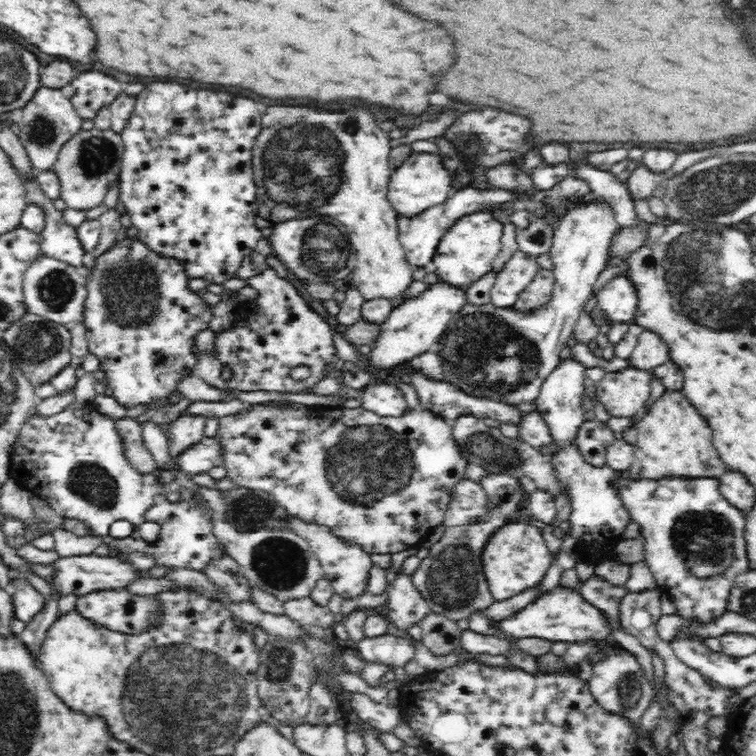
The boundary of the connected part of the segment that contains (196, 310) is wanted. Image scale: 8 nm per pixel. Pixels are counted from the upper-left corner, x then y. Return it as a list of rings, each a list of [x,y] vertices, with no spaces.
[[[121,236],[115,246],[101,254],[93,269],[87,268],[88,298],[84,311],[84,326],[89,352],[100,360],[108,390],[124,407],[137,405],[165,406],[178,398],[177,383],[182,368],[192,369],[196,364],[196,332],[208,328],[212,311],[199,293],[188,289],[184,267],[170,257],[148,249],[139,239]]]

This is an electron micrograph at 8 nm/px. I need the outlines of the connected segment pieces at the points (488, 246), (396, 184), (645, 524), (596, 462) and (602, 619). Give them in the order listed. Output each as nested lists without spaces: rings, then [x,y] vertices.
[[[488,209],[474,210],[472,214],[458,218],[440,240],[432,260],[433,271],[440,280],[466,289],[468,285],[492,271],[492,262],[501,249],[502,228],[503,224],[495,220],[492,211]]]
[[[410,154],[410,158],[392,174],[386,199],[399,217],[415,217],[426,209],[444,203],[450,194],[450,172],[442,166],[437,154]]]
[[[624,477],[616,478],[616,480],[610,480],[610,485],[616,489],[622,505],[624,505],[624,510],[628,511],[630,515],[630,520],[632,523],[637,523],[640,528],[640,534],[644,538],[644,552],[646,564],[650,568],[650,572],[656,579],[658,587],[663,594],[666,594],[674,600],[674,606],[678,615],[688,620],[702,620],[702,623],[708,623],[713,619],[716,619],[718,616],[721,616],[728,606],[728,598],[732,588],[735,586],[734,578],[736,574],[741,574],[744,570],[748,570],[749,560],[747,553],[747,542],[744,536],[745,530],[745,513],[736,508],[731,502],[728,502],[728,499],[720,492],[719,482],[717,478],[663,478],[659,481],[657,480],[632,480],[626,479]]]
[[[596,418],[592,421],[584,421],[575,436],[582,457],[595,467],[606,465],[606,448],[614,444],[615,440],[614,431]]]
[[[557,589],[537,598],[535,602],[528,604],[523,610],[509,615],[505,620],[491,621],[490,627],[501,632],[498,637],[504,639],[522,639],[535,637],[555,642],[568,642],[582,644],[587,641],[597,641],[605,644],[606,638],[611,634],[607,618],[603,613],[589,604],[578,590]]]

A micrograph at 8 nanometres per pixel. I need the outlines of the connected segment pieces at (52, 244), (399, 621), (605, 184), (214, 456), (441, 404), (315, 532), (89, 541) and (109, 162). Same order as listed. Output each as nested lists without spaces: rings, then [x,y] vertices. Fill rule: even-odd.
[[[24,181],[28,202],[37,204],[45,212],[44,228],[39,235],[41,252],[72,266],[85,266],[86,252],[78,239],[77,227],[66,224],[62,211],[52,205],[52,199],[36,181]]]
[[[396,576],[387,588],[386,619],[402,631],[420,623],[432,610],[424,597],[414,587],[411,576]]]
[[[584,161],[573,164],[571,175],[585,180],[595,196],[608,202],[609,206],[614,209],[619,226],[636,224],[634,196],[630,194],[627,186],[621,180],[616,179],[614,173],[597,170]]]
[[[217,436],[202,438],[200,442],[194,443],[176,458],[176,463],[188,474],[207,473],[216,466],[223,466],[223,462],[223,444],[217,439]]]
[[[414,368],[416,372],[412,374],[412,387],[417,392],[420,400],[420,406],[426,410],[434,410],[436,414],[444,418],[456,419],[463,414],[472,414],[477,418],[493,418],[499,420],[501,423],[518,424],[520,420],[520,410],[515,405],[506,404],[499,400],[492,400],[492,398],[484,398],[483,396],[476,396],[475,394],[468,394],[460,387],[452,385],[448,380],[432,380],[430,376],[426,376],[421,370]]]
[[[293,517],[292,520],[289,520],[285,529],[289,529],[290,532],[295,532],[298,536],[301,536],[310,543],[312,552],[316,554],[316,558],[322,564],[323,577],[328,578],[328,582],[332,583],[335,595],[343,595],[342,597],[344,599],[350,599],[364,595],[367,592],[370,570],[374,566],[374,563],[371,554],[364,552],[362,546],[358,546],[358,544],[348,546],[346,540],[334,536],[334,533],[328,526],[320,526],[320,524],[314,524],[314,522],[306,522],[306,520],[298,517]]]
[[[60,524],[50,528],[48,534],[51,534],[57,542],[57,551],[59,556],[80,556],[90,554],[95,548],[103,544],[103,538],[96,534],[78,536],[72,530],[62,528]]]
[[[110,129],[81,130],[73,135],[66,143],[60,146],[58,159],[53,165],[60,183],[60,196],[68,207],[76,210],[89,210],[97,206],[103,206],[103,200],[112,182],[119,178],[121,168],[121,154],[124,152],[123,134],[116,133]]]

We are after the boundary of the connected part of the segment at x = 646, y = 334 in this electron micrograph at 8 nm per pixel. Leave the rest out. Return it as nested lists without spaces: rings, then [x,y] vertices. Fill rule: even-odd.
[[[644,329],[637,339],[637,346],[629,357],[629,364],[633,367],[649,374],[656,366],[671,360],[668,345],[656,333]]]

